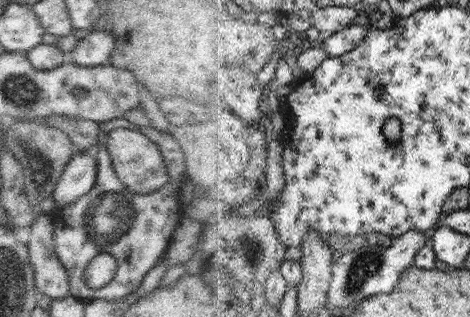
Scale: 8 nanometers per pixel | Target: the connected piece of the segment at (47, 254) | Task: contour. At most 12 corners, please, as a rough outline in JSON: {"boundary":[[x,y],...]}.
{"boundary":[[53,211],[36,217],[27,246],[38,296],[70,295],[55,253]]}

